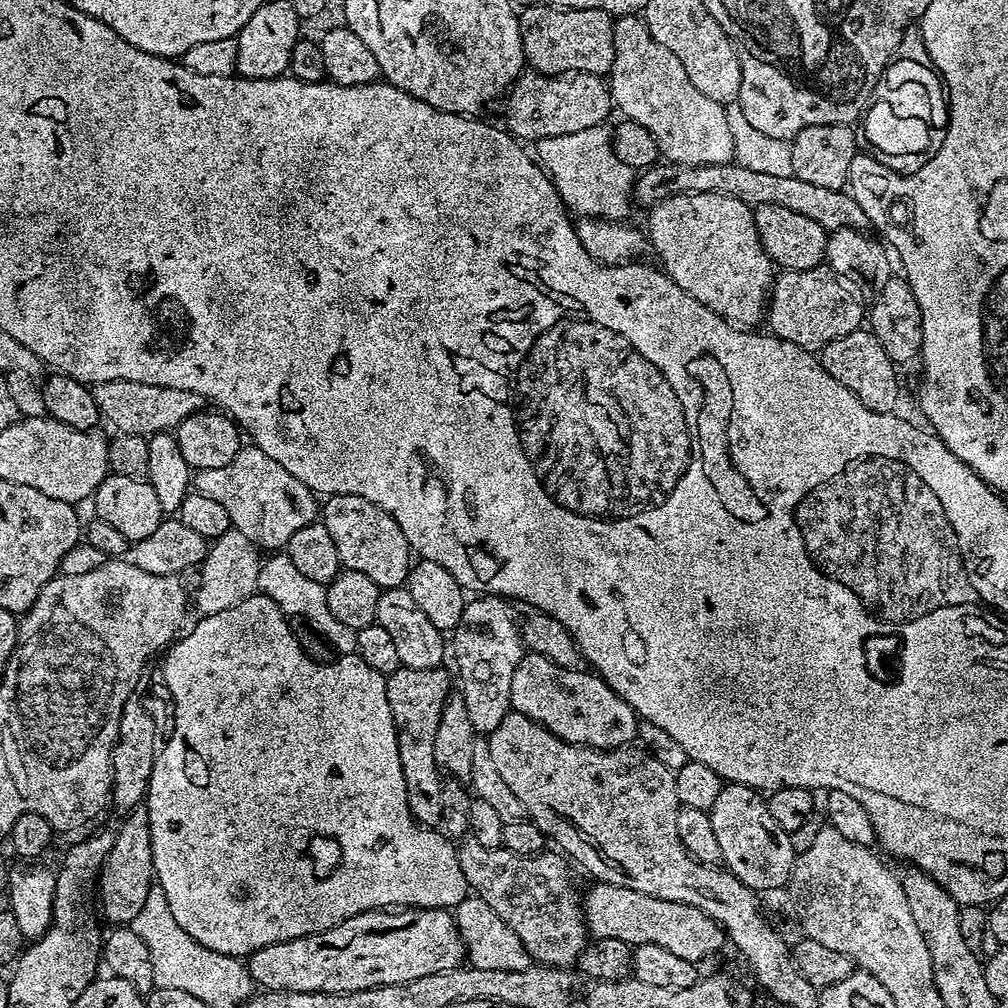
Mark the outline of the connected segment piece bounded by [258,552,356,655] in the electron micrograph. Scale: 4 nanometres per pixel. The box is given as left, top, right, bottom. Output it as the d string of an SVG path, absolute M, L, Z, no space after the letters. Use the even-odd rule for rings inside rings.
M276 552L269 556L272 557L269 559L267 557L259 568L258 590L264 596L270 597L285 616L308 618L313 628L332 644L335 653L353 655L356 651L356 631L334 618L326 601L327 587L313 582L306 575L299 573L286 552Z

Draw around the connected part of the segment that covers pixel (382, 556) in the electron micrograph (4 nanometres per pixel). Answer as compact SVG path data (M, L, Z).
M329 496L322 504L322 523L330 530L334 546L338 546L338 558L344 568L366 574L381 590L405 587L414 556L402 530L398 530L398 522L386 510L374 506L374 502L366 502L366 498Z

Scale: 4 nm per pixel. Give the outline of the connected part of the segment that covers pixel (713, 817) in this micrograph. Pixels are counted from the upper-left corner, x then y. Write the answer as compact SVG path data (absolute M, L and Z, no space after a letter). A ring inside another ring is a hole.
M725 783L721 787L718 798L714 798L714 806L708 813L710 822L714 826L714 835L718 837L718 850L723 867L733 872L735 876L757 894L768 892L771 888L783 889L788 882L788 875L792 873L792 863L796 861L798 853L792 848L792 838L789 832L782 830L778 822L768 809L768 801L754 788L747 788L741 784Z

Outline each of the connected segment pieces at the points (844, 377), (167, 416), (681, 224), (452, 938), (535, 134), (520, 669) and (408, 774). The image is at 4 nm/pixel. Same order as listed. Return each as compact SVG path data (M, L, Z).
M857 330L830 342L819 353L818 359L827 372L838 378L838 382L842 382L858 402L862 402L862 406L875 412L897 411L896 403L900 400L900 380L896 377L898 368L871 331Z
M102 382L91 391L104 424L113 424L119 434L138 434L145 438L156 436L159 432L175 433L183 420L206 408L202 394L193 394L191 390L174 390L170 386L150 386L146 382Z
M679 192L647 209L646 240L660 255L659 267L690 298L698 298L710 310L737 326L756 326L765 319L766 301L774 279L774 265L766 254L752 217L753 209L738 198L713 192Z
M400 908L363 912L354 918L346 918L330 930L306 934L286 942L266 946L247 957L246 967L253 985L266 992L364 992L367 988L381 988L402 982L414 982L414 978L426 978L426 974L438 974L465 963L464 939L456 929L456 918L443 908Z
M525 71L508 89L504 102L503 127L521 142L578 134L578 130L590 130L590 126L604 124L607 116L614 112L612 94L605 77L589 72L544 76L540 72Z
M525 654L521 658L514 670L514 682L510 682L510 702L513 712L521 712L526 718L550 730L550 734L571 744L581 744L587 748L601 750L627 748L638 736L636 711L621 696L614 694L614 690L610 690L610 686L601 676L591 670L563 668L550 662L550 658L545 656Z
M440 666L432 669L400 667L386 680L386 698L396 723L402 778L406 778L406 802L410 814L421 826L439 825L442 814L439 793L442 773L434 762L434 730L438 730L438 718L444 709L444 701L450 695L448 676L443 670Z

